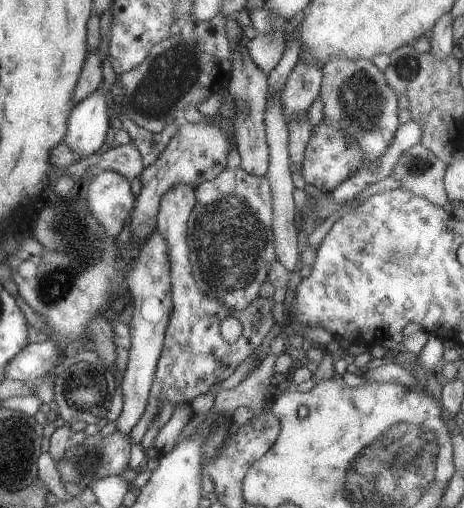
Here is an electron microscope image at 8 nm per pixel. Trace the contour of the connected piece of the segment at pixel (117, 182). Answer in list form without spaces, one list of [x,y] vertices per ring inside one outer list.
[[[101,170],[86,186],[86,202],[92,216],[108,236],[116,237],[134,204],[130,183],[111,170]]]

